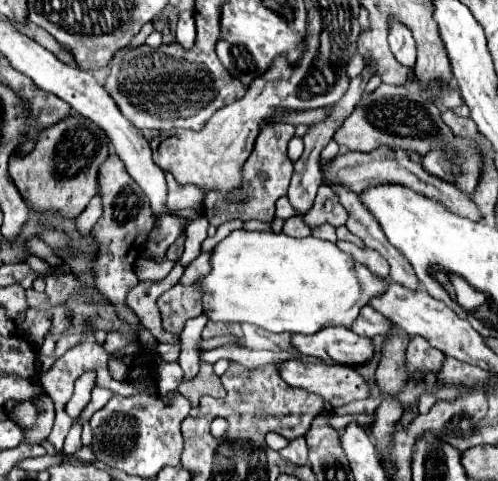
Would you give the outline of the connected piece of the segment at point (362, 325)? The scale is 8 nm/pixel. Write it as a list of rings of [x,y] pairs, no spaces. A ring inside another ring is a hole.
[[[366,305],[364,309],[360,310],[360,317],[356,319],[356,325],[352,327],[354,333],[366,335],[366,337],[376,337],[376,335],[386,337],[390,333],[390,329],[392,329],[390,321],[370,305]]]

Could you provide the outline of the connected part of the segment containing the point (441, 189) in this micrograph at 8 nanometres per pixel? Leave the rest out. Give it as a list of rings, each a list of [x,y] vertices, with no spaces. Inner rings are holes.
[[[378,147],[370,153],[348,151],[348,153],[336,157],[336,161],[332,161],[332,169],[324,169],[324,175],[332,177],[332,181],[340,181],[340,185],[348,185],[358,195],[362,191],[374,187],[374,185],[402,185],[402,187],[408,187],[408,189],[412,189],[412,191],[416,191],[416,193],[420,193],[428,199],[434,199],[434,201],[442,203],[454,215],[468,217],[472,221],[482,219],[476,203],[466,193],[460,193],[454,185],[448,185],[446,181],[440,181],[440,179],[432,177],[430,173],[424,173],[424,169],[420,169],[420,163],[412,163],[404,149]]]

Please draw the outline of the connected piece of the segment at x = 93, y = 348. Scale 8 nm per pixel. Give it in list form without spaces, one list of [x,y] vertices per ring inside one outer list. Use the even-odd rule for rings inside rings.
[[[86,323],[86,327],[84,327],[84,333],[82,333],[82,339],[80,339],[82,343],[78,343],[76,347],[72,347],[70,351],[66,351],[66,355],[64,357],[60,357],[56,363],[54,363],[54,367],[44,375],[44,377],[40,377],[40,383],[42,383],[42,387],[44,387],[44,391],[52,397],[54,402],[54,407],[56,408],[56,423],[54,423],[54,429],[52,429],[52,433],[50,433],[50,437],[48,437],[48,441],[45,439],[41,445],[46,447],[46,451],[48,453],[60,453],[62,451],[62,445],[64,445],[64,437],[66,437],[66,433],[68,433],[68,429],[70,429],[70,425],[74,423],[74,419],[66,413],[66,402],[72,397],[72,385],[74,385],[74,381],[76,381],[76,377],[80,377],[80,373],[86,373],[86,371],[96,371],[98,373],[98,385],[100,387],[106,387],[106,389],[112,389],[114,393],[118,393],[118,395],[124,395],[124,397],[130,397],[130,395],[136,395],[136,387],[132,389],[132,383],[120,383],[120,381],[114,381],[112,377],[110,377],[110,373],[108,373],[108,369],[106,369],[106,363],[108,363],[108,359],[110,359],[110,355],[102,349],[102,345],[94,339],[94,327],[90,325],[90,323]]]

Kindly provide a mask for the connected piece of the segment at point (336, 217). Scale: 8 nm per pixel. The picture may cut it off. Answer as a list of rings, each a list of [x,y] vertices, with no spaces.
[[[322,185],[318,189],[318,197],[314,201],[314,207],[304,215],[304,221],[310,227],[322,225],[322,223],[340,225],[346,221],[346,213],[344,213],[344,207],[340,205],[340,201],[336,201],[336,195],[332,193],[332,189]]]

